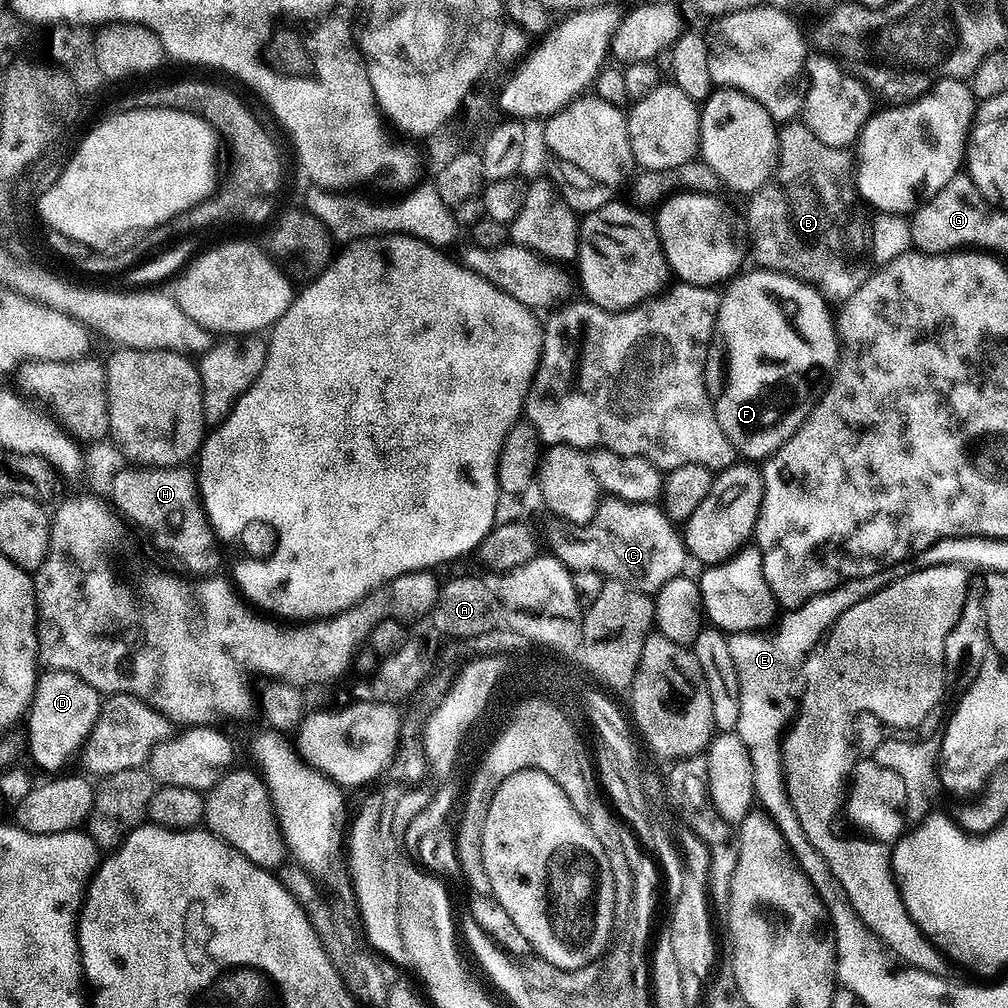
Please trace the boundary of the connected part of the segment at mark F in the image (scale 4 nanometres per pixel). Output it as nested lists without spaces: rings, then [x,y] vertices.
[[[755,271],[737,275],[720,297],[715,335],[719,343],[720,340],[724,343],[728,373],[724,376],[724,388],[717,392],[715,389],[714,407],[718,426],[722,426],[737,453],[749,461],[763,462],[797,432],[802,422],[806,422],[828,389],[828,381],[840,362],[840,342],[833,313],[828,313],[829,301],[817,288],[781,272]]]

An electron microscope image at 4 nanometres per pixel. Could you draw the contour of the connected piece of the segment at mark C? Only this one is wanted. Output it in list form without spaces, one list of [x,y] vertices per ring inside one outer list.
[[[608,498],[596,509],[590,523],[565,523],[560,527],[564,528],[552,532],[551,551],[569,570],[594,570],[608,580],[630,582],[639,592],[649,594],[655,594],[683,570],[686,553],[681,529],[655,503],[630,504]]]

